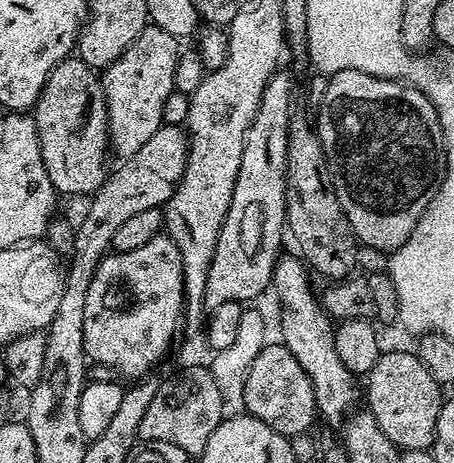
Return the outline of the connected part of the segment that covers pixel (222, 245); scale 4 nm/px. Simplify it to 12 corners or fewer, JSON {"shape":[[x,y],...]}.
{"shape":[[291,79],[265,85],[204,308],[268,290],[287,222]]}

